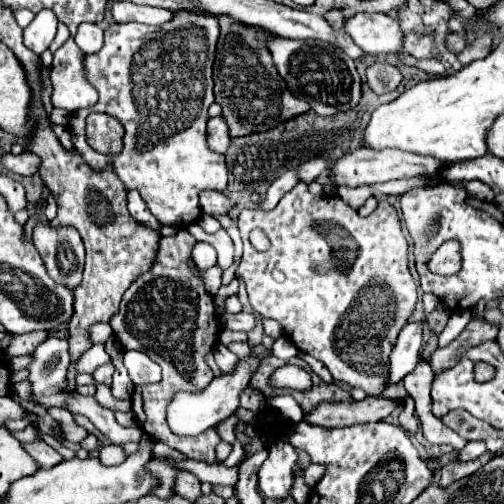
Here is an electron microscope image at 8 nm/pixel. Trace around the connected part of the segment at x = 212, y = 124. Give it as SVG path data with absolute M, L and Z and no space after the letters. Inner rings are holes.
M213 117L209 119L207 123L207 143L209 143L209 149L211 151L217 151L217 153L225 153L227 147L229 147L229 133L227 133L227 125L223 121L223 117Z

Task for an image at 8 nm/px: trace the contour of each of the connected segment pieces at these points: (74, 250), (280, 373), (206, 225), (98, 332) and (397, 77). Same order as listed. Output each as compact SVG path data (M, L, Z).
M37 223L33 229L33 245L37 247L53 281L63 283L69 289L75 289L81 283L85 249L73 227L51 227L49 223Z
M285 365L281 369L277 369L271 377L271 383L275 387L293 387L297 391L309 389L311 387L311 377L307 371L303 371L301 367L295 365Z
M204 212L199 217L198 223L208 234L213 234L221 228L221 225L216 217L208 215Z
M95 323L89 333L91 333L91 343L93 343L93 345L99 345L99 343L105 345L105 341L113 335L109 323Z
M373 63L369 69L367 69L367 77L369 77L369 87L381 95L381 93L389 93L393 91L399 83L401 83L401 73L397 67L389 65L389 63Z

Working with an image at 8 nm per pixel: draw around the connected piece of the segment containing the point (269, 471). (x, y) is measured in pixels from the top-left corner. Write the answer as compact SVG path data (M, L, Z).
M283 441L269 445L269 457L257 471L259 489L271 499L285 499L293 483L293 467L297 463L297 451Z

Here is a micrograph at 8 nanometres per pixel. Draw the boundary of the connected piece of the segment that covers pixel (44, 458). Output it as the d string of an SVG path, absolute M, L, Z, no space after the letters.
M31 441L31 443L23 443L23 449L39 463L39 467L43 467L43 469L47 469L47 467L53 467L53 465L57 465L57 463L61 463L63 461L63 457L55 451L55 449L51 449L45 441Z

